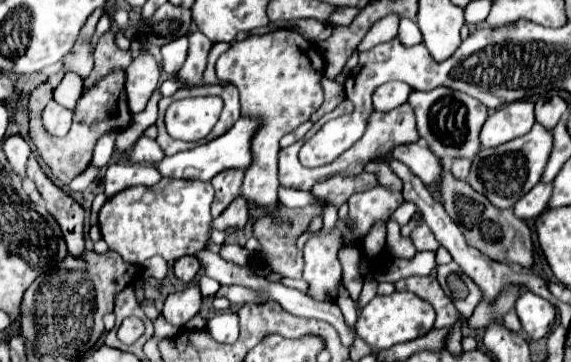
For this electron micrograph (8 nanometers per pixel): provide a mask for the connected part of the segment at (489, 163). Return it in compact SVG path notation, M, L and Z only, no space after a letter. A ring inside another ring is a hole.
M535 123L533 129L519 139L507 141L493 149L481 149L471 165L467 183L477 193L483 193L497 209L511 209L515 201L519 201L519 197L529 193L541 181L549 155L551 155L551 131Z

